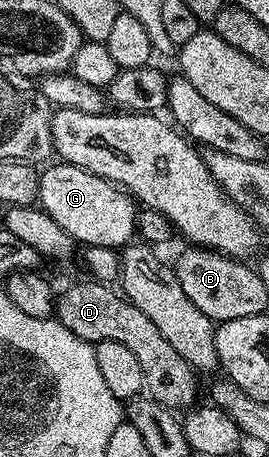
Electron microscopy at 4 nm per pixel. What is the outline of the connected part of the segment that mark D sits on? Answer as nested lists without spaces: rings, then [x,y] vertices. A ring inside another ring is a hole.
[[[97,281],[74,283],[56,299],[56,318],[59,323],[76,333],[85,343],[100,341],[120,341],[128,345],[129,351],[140,361],[140,373],[144,377],[144,391],[162,407],[189,409],[195,406],[198,395],[198,379],[193,367],[160,334],[160,329],[152,325],[149,317],[144,317],[136,305],[132,305],[113,286]]]

